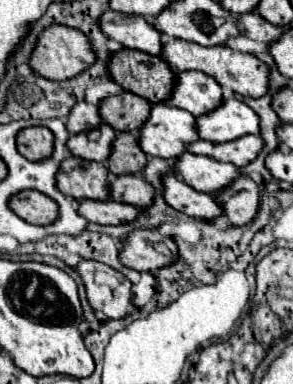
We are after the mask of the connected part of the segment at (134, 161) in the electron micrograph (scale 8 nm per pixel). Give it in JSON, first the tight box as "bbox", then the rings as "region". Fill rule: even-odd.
{"bbox":[108,132,148,176],"region":[[[118,132],[114,140],[114,152],[108,160],[108,170],[116,176],[138,174],[144,170],[148,156],[138,146],[138,132]]]}

